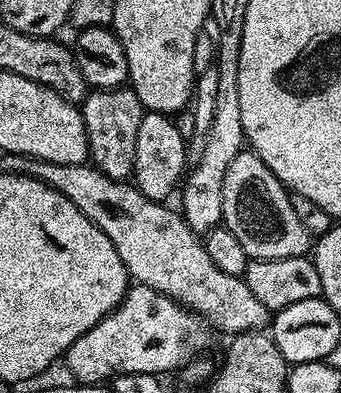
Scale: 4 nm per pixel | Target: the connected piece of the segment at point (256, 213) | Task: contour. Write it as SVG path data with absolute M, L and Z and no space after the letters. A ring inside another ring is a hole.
M243 151L239 155L235 155L235 159L231 159L231 167L227 167L227 176L223 179L223 207L221 208L221 220L224 228L231 231L231 235L235 235L235 239L239 239L239 243L243 243L243 251L247 251L247 255L251 259L291 259L292 257L304 257L311 249L311 234L303 227L303 223L299 223L299 215L295 215L295 207L291 207L291 199L289 198L289 190L282 185L281 180L265 164L263 159L259 159L256 153L252 151Z

